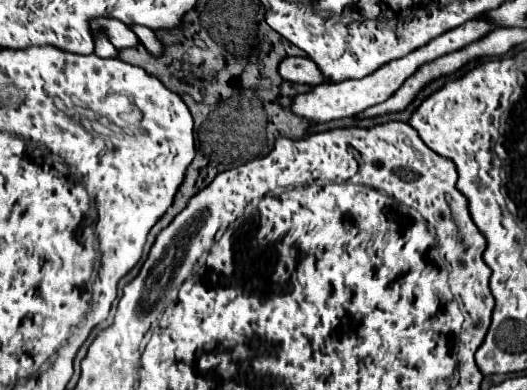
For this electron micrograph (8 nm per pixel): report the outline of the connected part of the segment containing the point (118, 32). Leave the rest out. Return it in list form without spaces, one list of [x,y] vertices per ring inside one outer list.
[[[99,17],[95,21],[91,21],[91,31],[99,31],[105,29],[109,41],[117,47],[117,49],[125,49],[125,47],[133,47],[139,43],[139,39],[135,37],[135,33],[121,21],[117,19],[107,19],[107,17]]]

